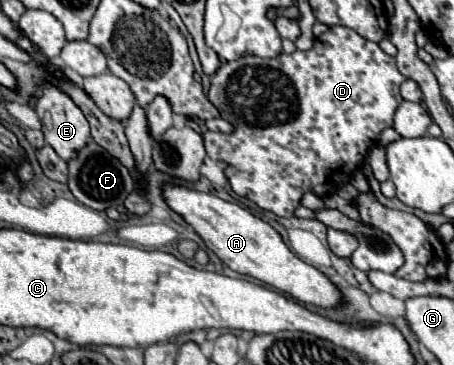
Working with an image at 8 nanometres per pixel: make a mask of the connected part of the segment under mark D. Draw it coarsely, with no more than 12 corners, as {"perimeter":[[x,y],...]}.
{"perimeter":[[345,26],[225,62],[203,134],[235,194],[293,216],[351,180],[403,102]]}

